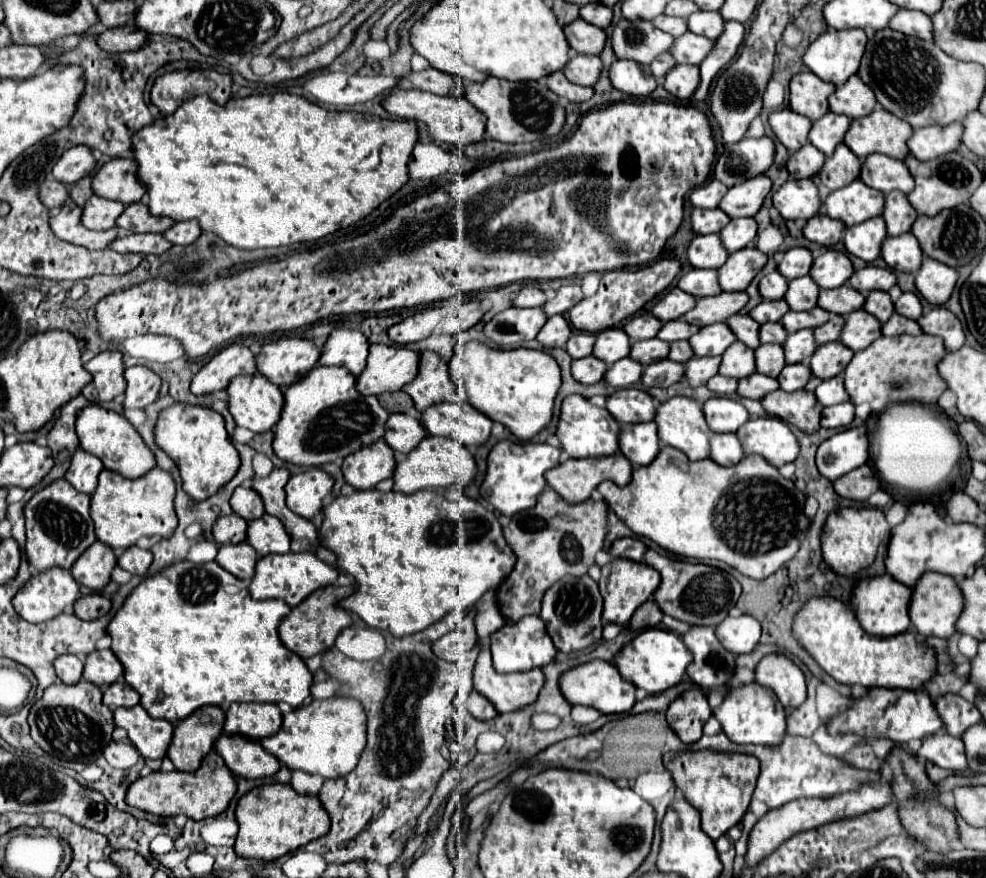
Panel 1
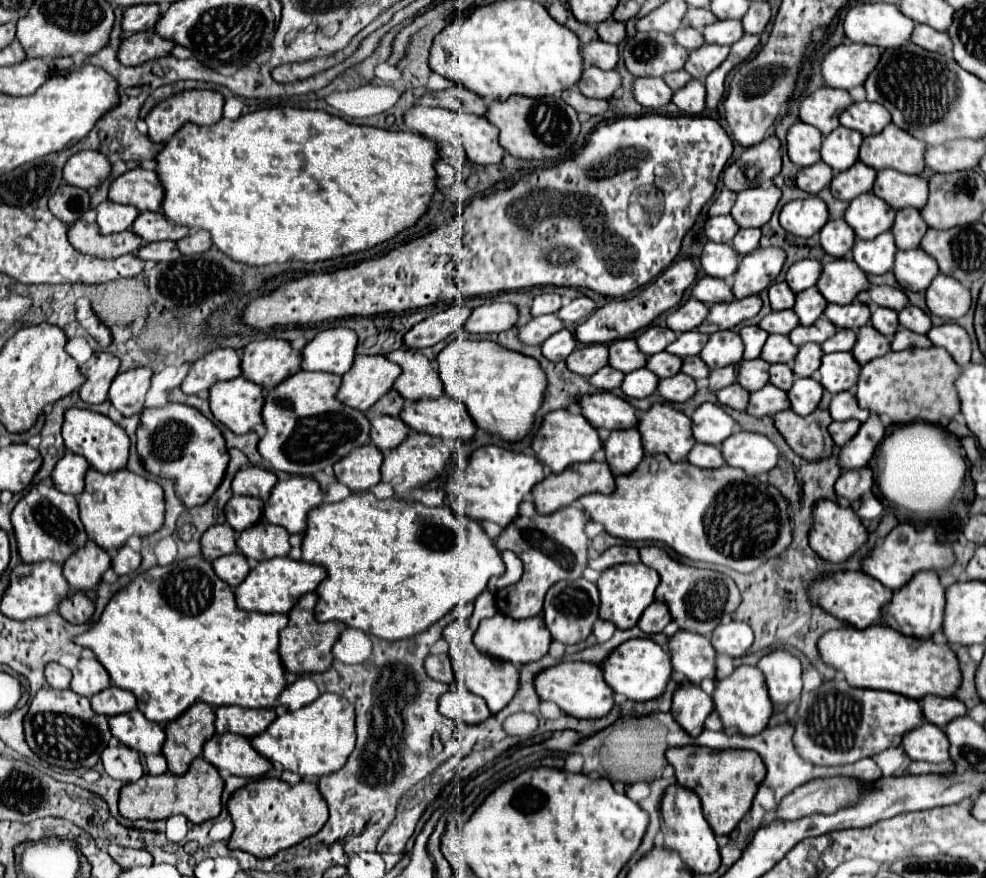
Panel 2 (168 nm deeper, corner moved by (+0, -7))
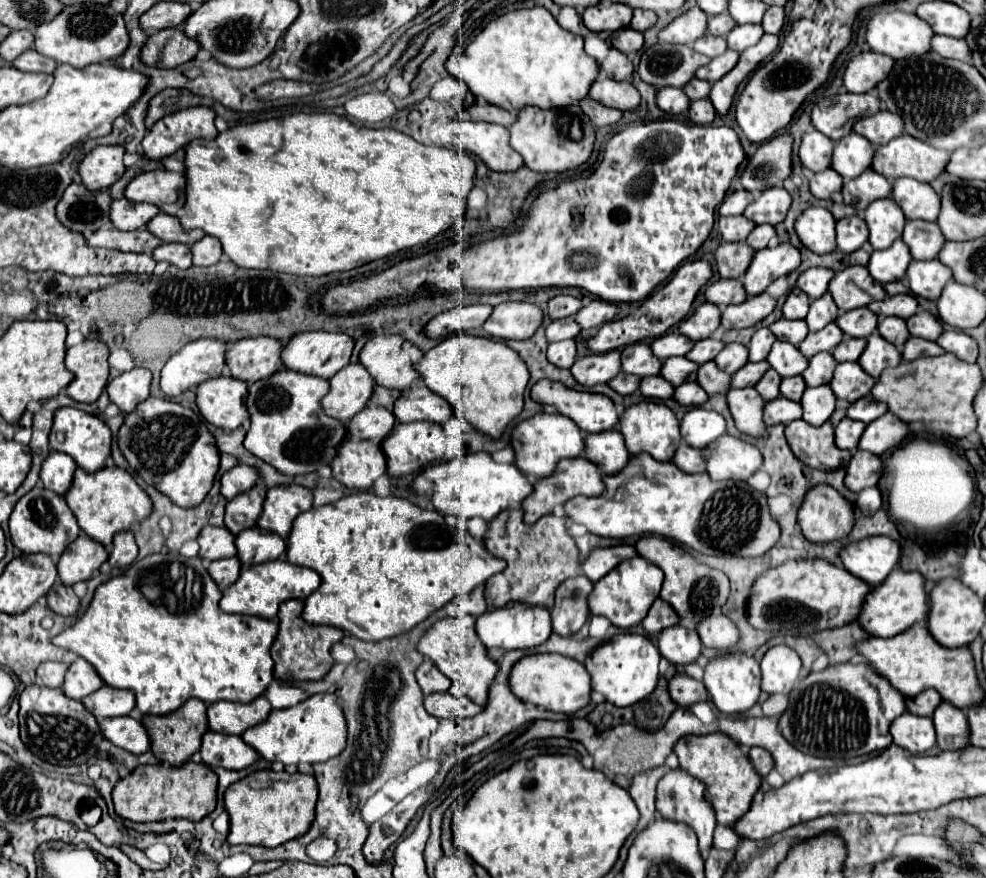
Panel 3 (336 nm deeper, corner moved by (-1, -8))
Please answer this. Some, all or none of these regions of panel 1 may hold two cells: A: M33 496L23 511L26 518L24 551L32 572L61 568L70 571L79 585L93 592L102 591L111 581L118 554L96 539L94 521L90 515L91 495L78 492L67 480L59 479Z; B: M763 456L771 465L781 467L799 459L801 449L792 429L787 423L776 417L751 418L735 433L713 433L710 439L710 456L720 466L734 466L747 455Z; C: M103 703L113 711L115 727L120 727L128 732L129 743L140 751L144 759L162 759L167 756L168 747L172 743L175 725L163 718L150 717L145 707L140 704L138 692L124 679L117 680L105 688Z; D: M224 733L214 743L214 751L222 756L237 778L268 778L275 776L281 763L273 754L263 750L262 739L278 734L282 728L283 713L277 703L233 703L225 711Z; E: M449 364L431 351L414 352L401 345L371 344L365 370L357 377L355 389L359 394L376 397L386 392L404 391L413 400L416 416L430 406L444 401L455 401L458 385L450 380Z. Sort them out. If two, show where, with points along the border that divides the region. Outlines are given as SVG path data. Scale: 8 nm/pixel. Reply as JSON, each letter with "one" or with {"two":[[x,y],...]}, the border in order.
{"A":{"two":[[96,539],[71,565],[70,570]]},"B":{"two":[[735,433],[741,442],[743,451],[747,454]]},"C":{"two":[[139,704],[137,703],[129,707],[120,706],[112,710]]},"D":{"two":[[224,733],[240,734],[260,741]]},"E":{"two":[[421,352],[419,354],[416,377],[402,389]]}}

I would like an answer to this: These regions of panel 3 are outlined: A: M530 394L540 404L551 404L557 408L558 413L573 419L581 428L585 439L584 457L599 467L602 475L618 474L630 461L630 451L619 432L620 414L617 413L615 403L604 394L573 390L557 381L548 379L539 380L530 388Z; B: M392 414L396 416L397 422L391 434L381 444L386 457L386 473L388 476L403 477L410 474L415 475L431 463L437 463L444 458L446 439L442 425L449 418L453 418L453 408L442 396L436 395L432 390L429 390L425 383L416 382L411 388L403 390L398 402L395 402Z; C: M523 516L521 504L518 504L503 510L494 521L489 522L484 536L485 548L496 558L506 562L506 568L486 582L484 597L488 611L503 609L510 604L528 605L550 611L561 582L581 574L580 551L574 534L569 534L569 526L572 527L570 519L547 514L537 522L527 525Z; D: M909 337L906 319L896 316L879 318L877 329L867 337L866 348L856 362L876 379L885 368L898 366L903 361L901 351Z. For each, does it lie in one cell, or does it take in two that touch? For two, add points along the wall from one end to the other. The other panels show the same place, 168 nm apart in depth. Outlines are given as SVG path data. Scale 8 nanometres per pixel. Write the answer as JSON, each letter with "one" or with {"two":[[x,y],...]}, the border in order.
{"A":{"two":[[617,429],[600,432],[584,433]]},"B":{"two":[[397,422],[430,421],[441,425]]},"C":"one","D":{"two":[[876,329],[888,341],[900,351]]}}

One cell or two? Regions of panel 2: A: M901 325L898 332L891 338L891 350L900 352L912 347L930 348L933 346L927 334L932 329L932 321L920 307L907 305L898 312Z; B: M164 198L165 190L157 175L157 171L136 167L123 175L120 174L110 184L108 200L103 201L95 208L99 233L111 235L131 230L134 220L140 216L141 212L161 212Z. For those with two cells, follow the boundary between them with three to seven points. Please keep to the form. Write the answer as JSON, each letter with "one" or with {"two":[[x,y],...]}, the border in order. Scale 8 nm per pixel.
{"A":{"two":[[901,327],[903,326],[926,335]]},"B":{"two":[[108,200],[131,204],[140,212]]}}

